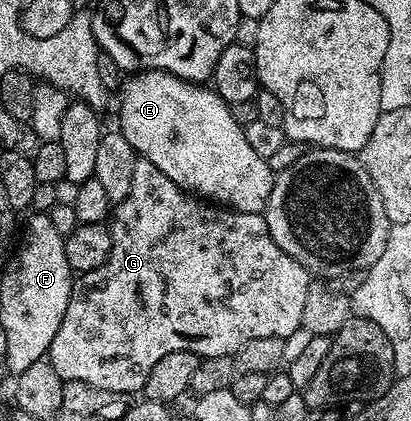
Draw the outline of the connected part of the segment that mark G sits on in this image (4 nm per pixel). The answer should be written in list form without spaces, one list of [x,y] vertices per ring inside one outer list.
[[[137,158],[134,165],[134,185],[130,185],[130,193],[120,203],[115,204],[110,215],[112,228],[112,248],[110,257],[98,269],[85,271],[73,282],[70,301],[66,305],[66,317],[62,317],[62,325],[58,325],[58,333],[50,345],[47,360],[54,365],[54,373],[65,381],[82,381],[86,385],[98,385],[98,389],[110,389],[118,393],[140,393],[146,385],[146,377],[150,377],[150,369],[166,353],[189,351],[199,355],[201,359],[235,355],[246,341],[254,337],[290,337],[301,325],[302,309],[306,305],[306,293],[310,282],[310,272],[290,253],[278,249],[274,237],[270,237],[263,214],[255,211],[234,211],[231,207],[217,205],[207,199],[199,198],[190,191],[184,191],[158,165],[150,165],[148,159]]]

